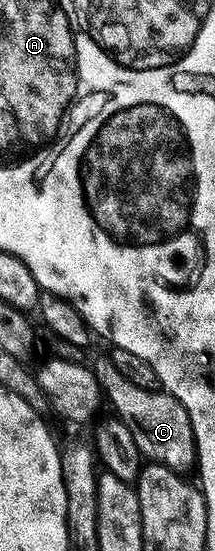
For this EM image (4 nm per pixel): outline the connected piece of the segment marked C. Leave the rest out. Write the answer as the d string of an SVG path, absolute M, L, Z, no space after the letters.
M103 356L93 362L95 379L99 382L99 389L111 401L114 417L129 428L133 440L137 444L140 455L151 462L160 462L171 470L187 472L197 462L195 453L195 432L187 415L187 409L171 394L156 388L146 390L137 388L137 384L129 384L121 372L111 363L110 357Z

